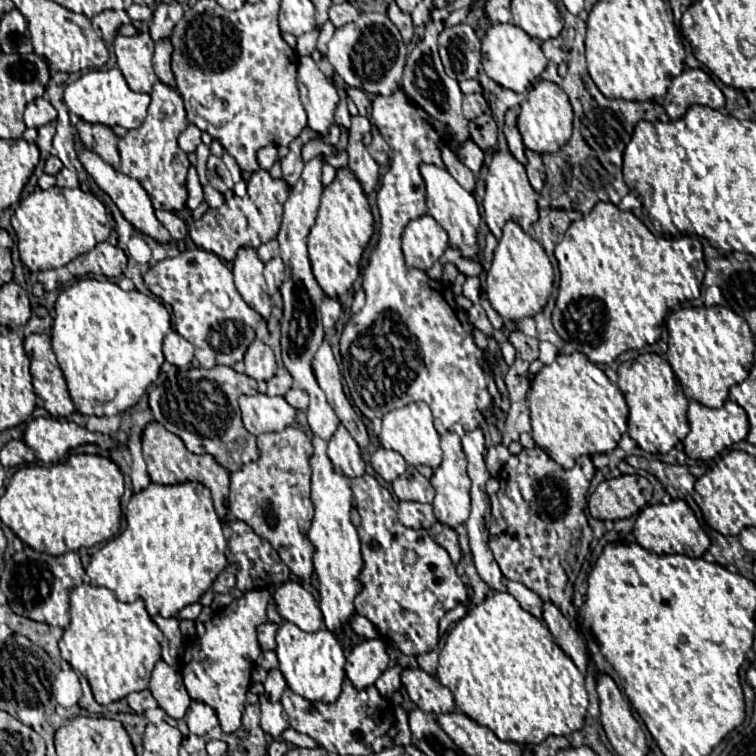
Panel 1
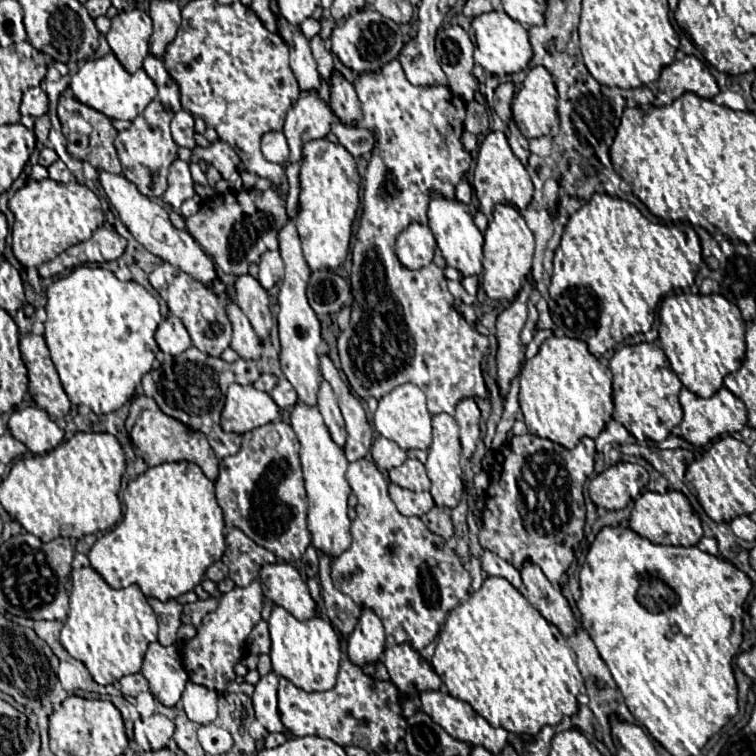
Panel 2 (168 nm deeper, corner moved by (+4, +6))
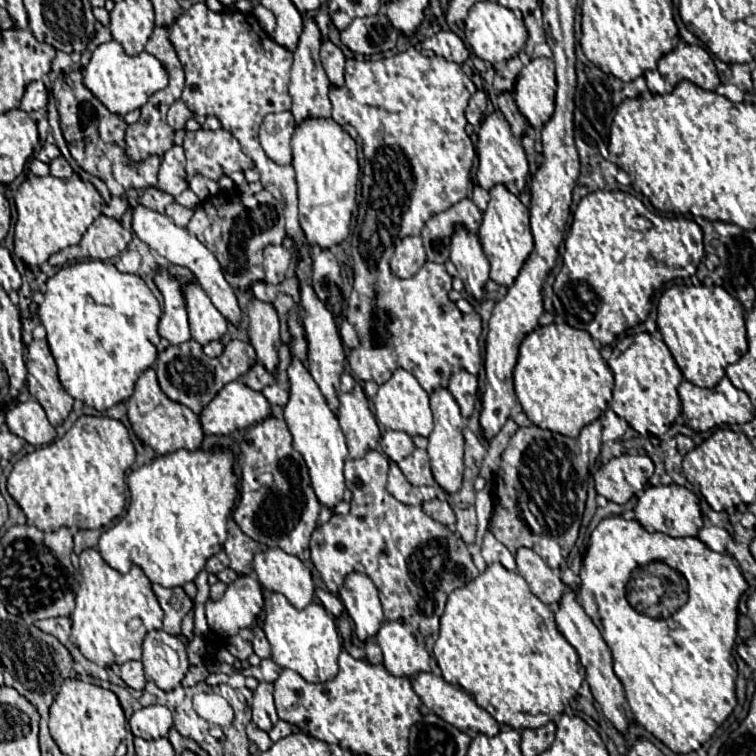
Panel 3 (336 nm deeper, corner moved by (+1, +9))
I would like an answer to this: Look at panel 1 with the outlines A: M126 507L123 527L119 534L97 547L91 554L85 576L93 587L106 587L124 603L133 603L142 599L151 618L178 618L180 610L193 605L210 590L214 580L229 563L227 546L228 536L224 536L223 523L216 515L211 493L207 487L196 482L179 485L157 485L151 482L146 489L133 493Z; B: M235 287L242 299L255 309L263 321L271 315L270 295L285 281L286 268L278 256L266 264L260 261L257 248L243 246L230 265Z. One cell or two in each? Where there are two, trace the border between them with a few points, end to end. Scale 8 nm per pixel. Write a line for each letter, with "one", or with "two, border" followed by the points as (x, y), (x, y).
A: one
B: two, border (265, 264), (262, 273), (267, 291), (270, 294)

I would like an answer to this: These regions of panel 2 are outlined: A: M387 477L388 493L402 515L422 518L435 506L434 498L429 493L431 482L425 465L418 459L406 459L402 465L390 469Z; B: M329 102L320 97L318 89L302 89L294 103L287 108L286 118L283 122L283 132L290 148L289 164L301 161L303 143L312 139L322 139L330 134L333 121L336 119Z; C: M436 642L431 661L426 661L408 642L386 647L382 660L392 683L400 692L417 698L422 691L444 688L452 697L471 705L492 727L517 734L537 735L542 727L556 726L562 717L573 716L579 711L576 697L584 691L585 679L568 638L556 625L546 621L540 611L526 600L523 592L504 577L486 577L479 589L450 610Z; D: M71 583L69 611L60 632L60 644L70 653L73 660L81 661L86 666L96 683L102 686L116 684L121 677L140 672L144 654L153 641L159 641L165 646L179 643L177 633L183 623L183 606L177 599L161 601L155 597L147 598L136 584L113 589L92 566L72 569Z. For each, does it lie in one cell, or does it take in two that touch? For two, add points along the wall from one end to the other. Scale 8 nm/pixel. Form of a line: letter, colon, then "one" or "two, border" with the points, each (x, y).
A: two, border (389, 482), (395, 482), (403, 488), (411, 490), (428, 491)
B: one
C: two, border (430, 661), (433, 670), (444, 687)
D: two, border (147, 598), (146, 600), (157, 618), (159, 628), (156, 636), (158, 640)

